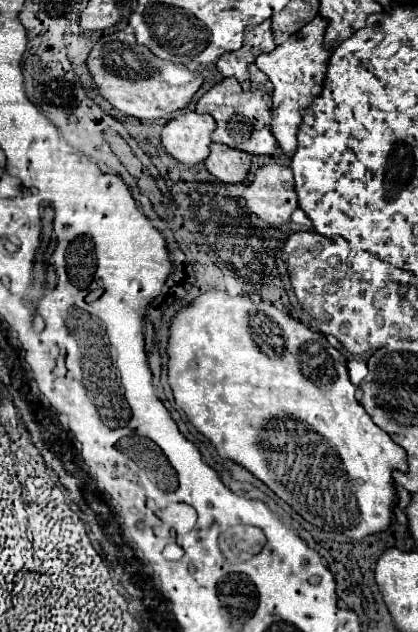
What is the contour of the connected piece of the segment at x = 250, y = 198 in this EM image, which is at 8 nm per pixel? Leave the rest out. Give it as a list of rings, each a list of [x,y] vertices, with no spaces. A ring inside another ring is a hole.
[[[265,164],[255,170],[253,182],[245,184],[243,200],[247,202],[249,210],[257,214],[263,222],[269,226],[283,226],[291,222],[291,214],[297,210],[297,194],[295,194],[295,182],[293,182],[293,172],[285,166],[279,164]]]

